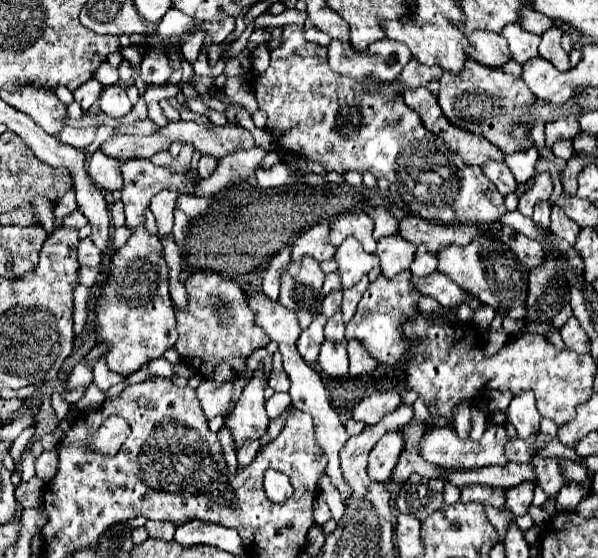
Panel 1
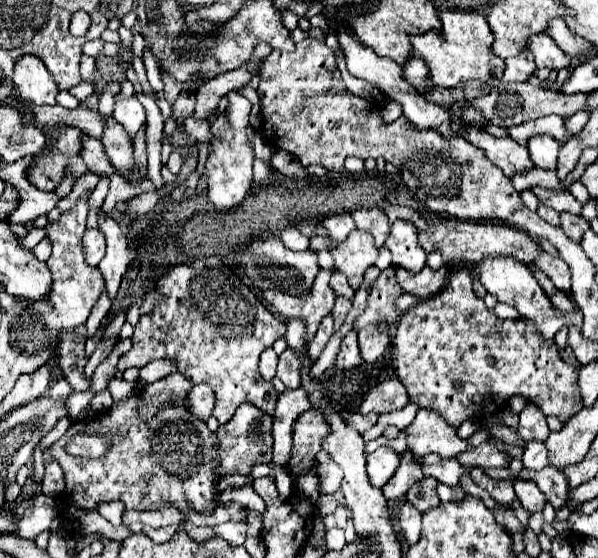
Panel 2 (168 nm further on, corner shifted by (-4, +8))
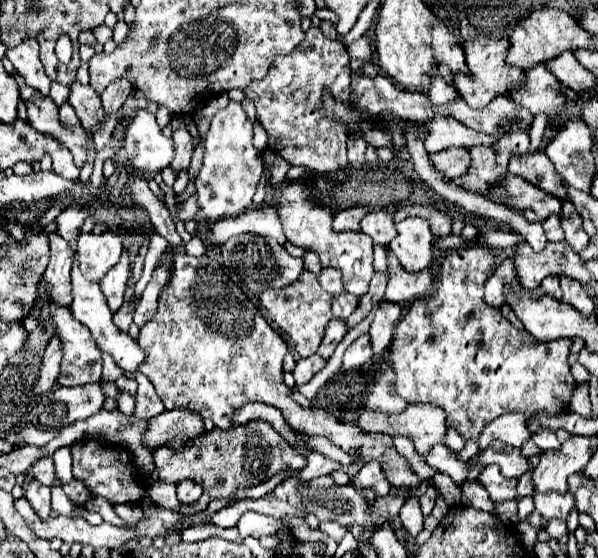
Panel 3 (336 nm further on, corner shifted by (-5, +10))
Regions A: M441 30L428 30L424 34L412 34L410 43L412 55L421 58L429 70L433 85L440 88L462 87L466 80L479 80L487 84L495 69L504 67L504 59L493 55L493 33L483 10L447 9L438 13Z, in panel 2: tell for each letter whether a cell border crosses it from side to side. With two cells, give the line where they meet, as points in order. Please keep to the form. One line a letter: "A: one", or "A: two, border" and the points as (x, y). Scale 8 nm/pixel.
A: one

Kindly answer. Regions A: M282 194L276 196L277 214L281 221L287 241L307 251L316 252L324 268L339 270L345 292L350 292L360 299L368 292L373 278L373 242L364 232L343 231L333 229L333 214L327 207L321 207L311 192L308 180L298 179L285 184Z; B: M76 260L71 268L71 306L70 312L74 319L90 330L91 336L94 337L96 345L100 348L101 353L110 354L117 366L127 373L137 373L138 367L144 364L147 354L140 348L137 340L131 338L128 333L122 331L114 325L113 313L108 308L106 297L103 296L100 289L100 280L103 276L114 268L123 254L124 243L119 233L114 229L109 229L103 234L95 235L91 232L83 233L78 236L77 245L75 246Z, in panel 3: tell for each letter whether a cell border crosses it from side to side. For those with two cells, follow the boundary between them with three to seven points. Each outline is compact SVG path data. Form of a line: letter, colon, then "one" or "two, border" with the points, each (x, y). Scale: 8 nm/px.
A: one
B: two, border (77, 260), (77, 266), (81, 273), (87, 279), (98, 282)

